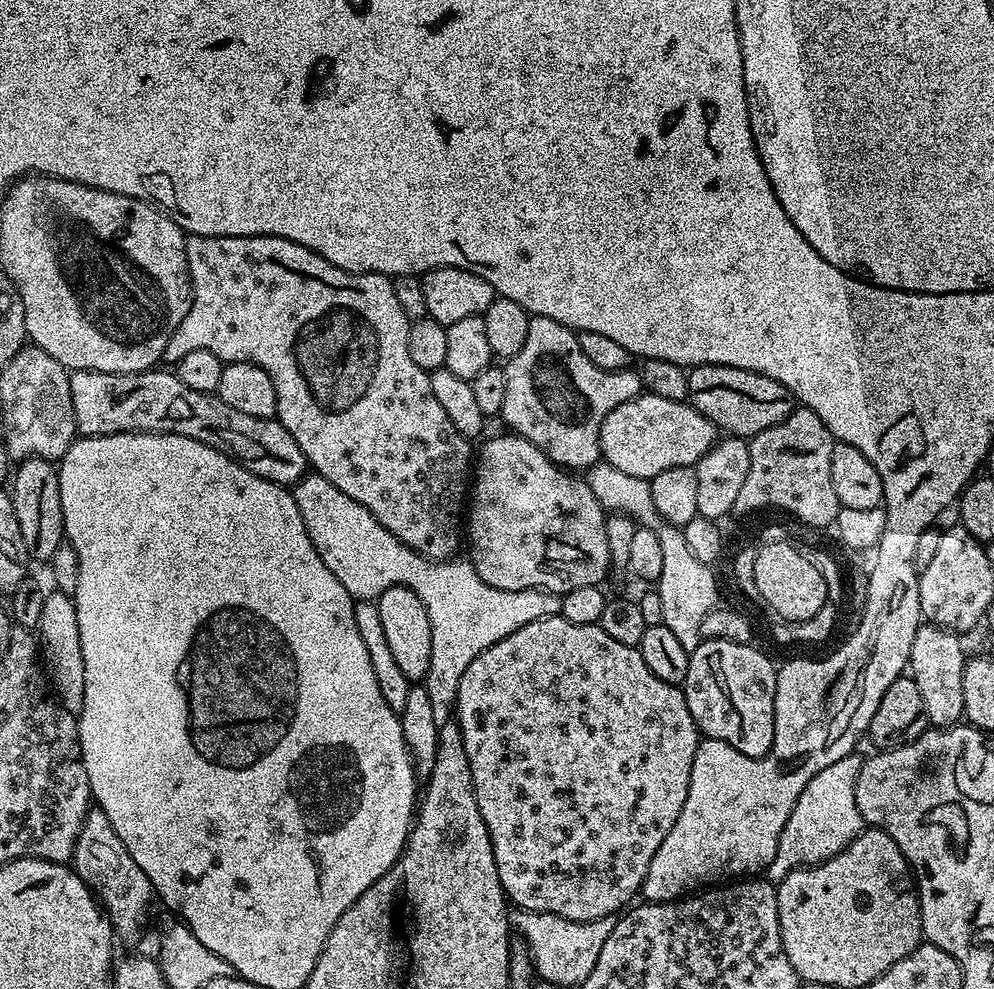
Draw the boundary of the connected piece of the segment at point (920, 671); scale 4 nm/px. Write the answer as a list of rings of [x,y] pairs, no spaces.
[[[921,623],[918,634],[914,634],[914,646],[910,646],[910,658],[907,671],[912,681],[922,693],[922,706],[929,725],[947,728],[961,723],[962,706],[962,670],[966,653],[960,645],[961,637],[947,628],[937,628],[935,624]]]

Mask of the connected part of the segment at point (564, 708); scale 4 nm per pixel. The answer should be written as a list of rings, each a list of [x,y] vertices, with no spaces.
[[[558,615],[530,622],[530,626],[514,630],[514,634],[502,638],[502,642],[494,642],[490,650],[482,650],[482,654],[478,654],[478,658],[466,666],[458,682],[454,719],[462,730],[478,810],[482,810],[482,822],[486,822],[488,827],[494,862],[498,866],[498,878],[504,887],[505,897],[517,909],[558,914],[574,922],[612,918],[627,909],[643,889],[646,870],[650,870],[650,858],[658,854],[662,838],[666,838],[666,834],[670,834],[670,826],[678,822],[682,802],[686,802],[686,790],[690,790],[690,770],[694,766],[694,754],[700,745],[702,733],[690,714],[690,706],[686,706],[683,687],[662,682],[658,674],[650,674],[650,666],[642,662],[639,648],[622,646],[622,642],[610,638],[610,634],[606,634],[599,624],[575,624]]]

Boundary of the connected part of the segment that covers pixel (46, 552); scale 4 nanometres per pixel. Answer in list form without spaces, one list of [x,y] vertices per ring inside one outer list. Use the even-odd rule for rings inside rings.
[[[33,456],[28,460],[21,460],[15,465],[11,484],[10,495],[14,514],[18,518],[18,530],[22,530],[22,542],[26,542],[29,557],[33,561],[51,561],[60,544],[65,543],[60,474],[57,465],[53,461]]]

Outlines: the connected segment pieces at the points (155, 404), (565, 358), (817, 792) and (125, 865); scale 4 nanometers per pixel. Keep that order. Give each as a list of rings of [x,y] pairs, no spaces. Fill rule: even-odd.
[[[76,370],[68,377],[76,430],[81,437],[109,436],[115,432],[169,432],[194,438],[226,454],[246,470],[275,484],[294,486],[309,471],[298,442],[279,420],[250,418],[211,392],[190,390],[175,371],[91,372]]]
[[[545,316],[529,319],[526,342],[507,361],[504,373],[506,402],[502,402],[499,415],[515,435],[538,446],[542,454],[565,470],[587,470],[601,459],[600,431],[606,414],[642,392],[639,371],[601,370],[594,366],[582,354],[577,333],[559,320]]]
[[[853,754],[838,758],[838,762],[826,766],[826,770],[818,770],[818,774],[806,782],[806,790],[798,794],[798,802],[794,810],[790,810],[790,818],[786,818],[782,838],[778,838],[778,850],[766,870],[769,881],[779,882],[795,868],[829,860],[860,835],[865,823],[856,801],[856,779],[862,763],[858,757]]]
[[[98,806],[93,807],[84,819],[82,830],[72,851],[71,867],[92,889],[112,924],[113,933],[124,940],[136,940],[148,920],[148,907],[154,904],[150,878],[142,874],[142,866],[130,858],[130,850],[122,846],[122,838],[114,834],[110,818]]]

